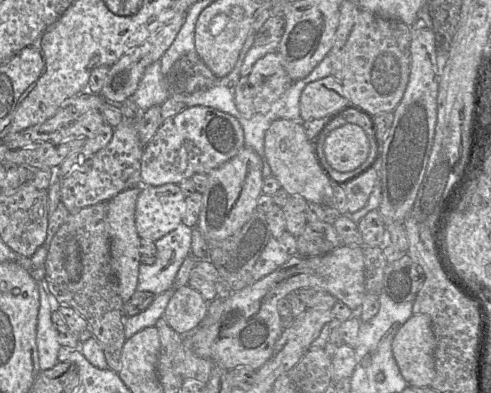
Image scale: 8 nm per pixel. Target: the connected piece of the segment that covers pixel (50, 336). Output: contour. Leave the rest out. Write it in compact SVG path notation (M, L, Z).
M45 280L38 282L39 312L37 323L37 350L41 371L54 367L58 362L58 352L61 348L59 332L52 323L52 308L48 300L48 287Z

